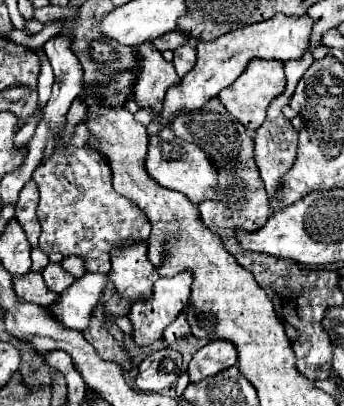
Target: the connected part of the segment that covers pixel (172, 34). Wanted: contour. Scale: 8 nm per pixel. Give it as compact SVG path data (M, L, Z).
M169 31L167 35L161 35L159 39L155 39L153 45L157 47L157 51L165 51L165 49L175 49L175 47L179 47L179 45L185 43L185 41L187 41L187 37L185 37L183 33L179 33L179 31Z

